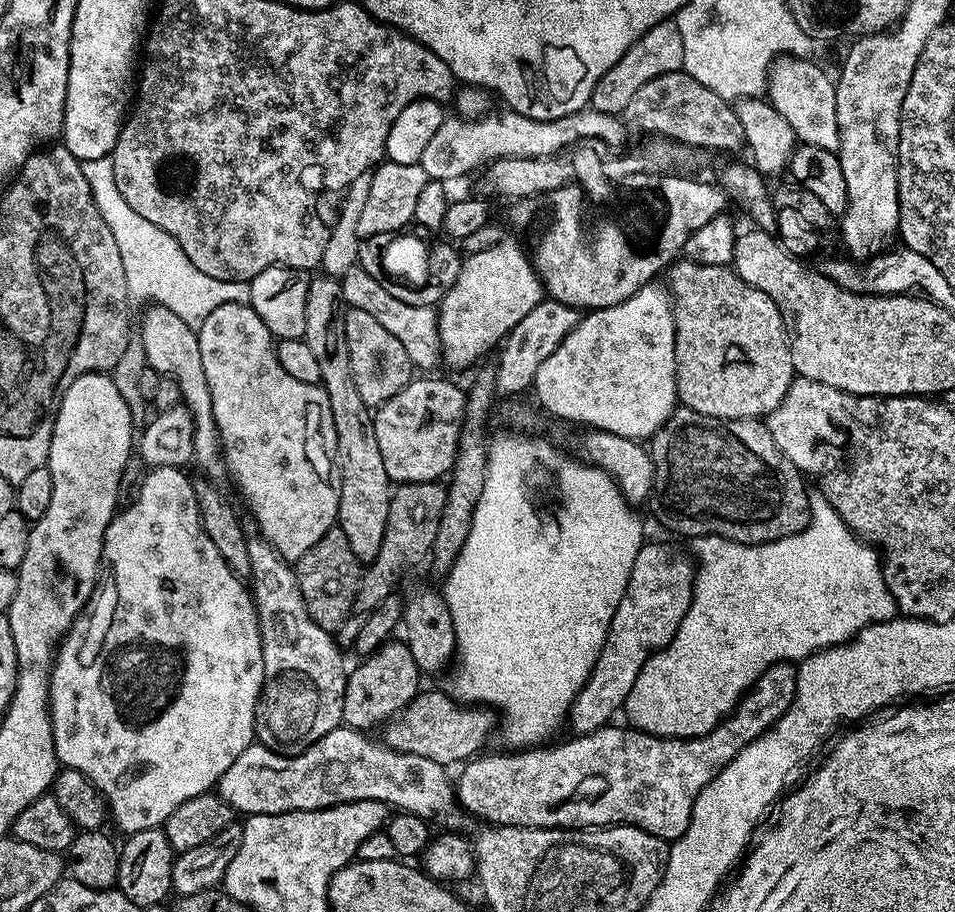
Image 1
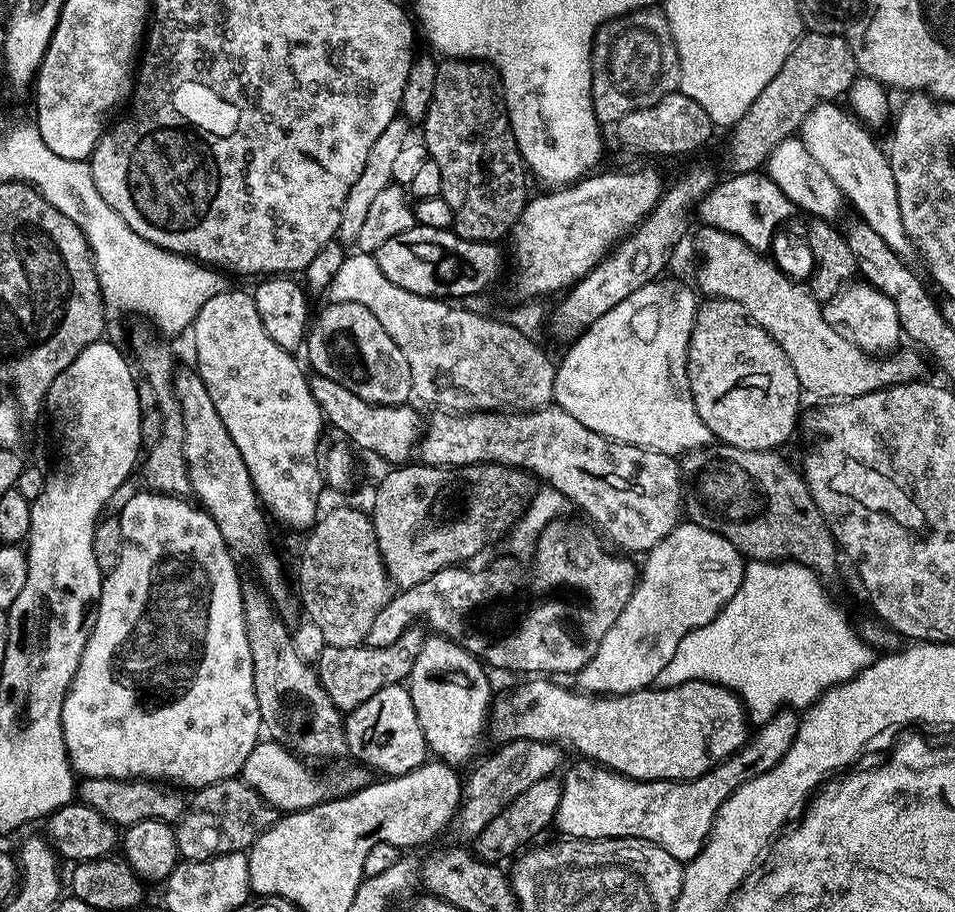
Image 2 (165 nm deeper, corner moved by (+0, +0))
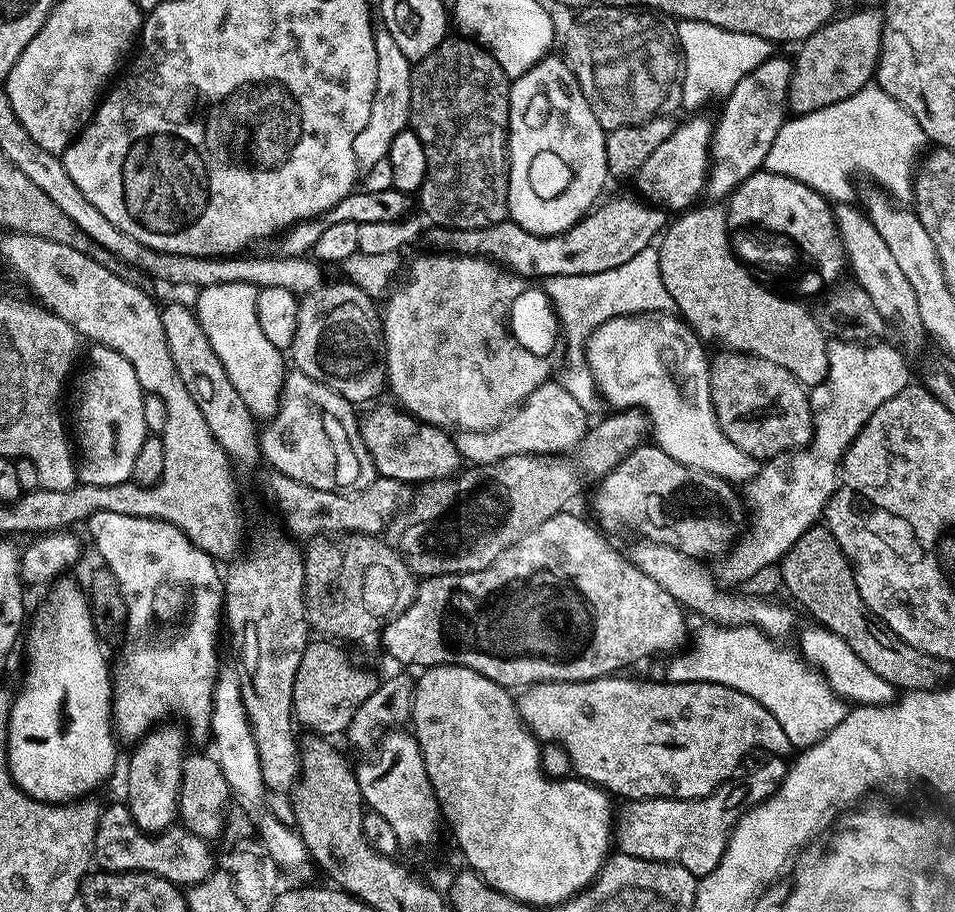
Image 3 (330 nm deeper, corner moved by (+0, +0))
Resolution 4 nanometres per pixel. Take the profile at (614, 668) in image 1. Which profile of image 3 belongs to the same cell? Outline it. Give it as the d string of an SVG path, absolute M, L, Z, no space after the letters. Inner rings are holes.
M828 340L828 373L820 384L811 385L808 401L812 411L812 441L807 448L797 448L794 452L783 452L774 459L761 463L760 473L753 480L747 481L742 488L742 499L750 513L750 523L740 539L732 545L732 549L714 568L714 575L721 585L736 586L755 578L759 572L768 567L779 565L783 556L806 534L806 530L817 527L827 513L830 498L842 483L842 465L848 448L854 438L870 422L870 414L882 406L882 402L890 402L894 394L909 387L908 364L904 361L905 353L899 347L891 348L885 342L869 342L857 344L851 340Z

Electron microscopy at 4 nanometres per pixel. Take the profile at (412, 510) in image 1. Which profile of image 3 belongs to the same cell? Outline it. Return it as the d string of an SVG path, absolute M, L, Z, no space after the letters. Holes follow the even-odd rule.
M623 408L608 415L612 416L597 424L595 421L589 427L580 447L571 453L570 458L511 456L497 464L468 466L445 480L429 480L419 485L420 497L417 500L415 497L388 525L387 539L400 553L409 570L420 578L445 576L451 572L473 572L490 566L490 562L497 560L514 542L526 538L530 530L542 526L546 518L554 518L554 514L565 511L569 507L568 500L574 499L580 492L580 480L596 482L608 476L634 449L649 439L647 412L639 408Z

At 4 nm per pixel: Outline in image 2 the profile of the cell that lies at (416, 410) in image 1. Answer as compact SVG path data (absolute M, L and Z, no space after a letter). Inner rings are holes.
M545 406L531 412L440 412L429 424L427 421L420 437L418 456L423 463L437 464L439 468L461 468L467 464L507 464L509 468L521 469L533 477L541 476L547 487L558 490L569 505L577 504L593 520L591 523L620 547L617 549L628 554L648 553L682 520L684 493L677 457L607 440L602 434L582 426L578 418L570 418L566 410L555 406Z

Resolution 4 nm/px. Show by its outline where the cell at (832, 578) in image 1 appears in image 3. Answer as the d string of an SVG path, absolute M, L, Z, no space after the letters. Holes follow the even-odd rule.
M751 626L704 627L708 628L691 637L687 650L669 659L673 659L668 664L667 679L671 683L714 682L742 690L742 694L750 694L754 702L762 702L762 706L766 706L766 710L778 718L778 726L786 730L786 738L790 738L796 750L814 746L822 737L830 734L830 730L834 730L842 718L846 718L849 705L837 696L823 675L799 651L779 648L776 645L779 643L773 637Z

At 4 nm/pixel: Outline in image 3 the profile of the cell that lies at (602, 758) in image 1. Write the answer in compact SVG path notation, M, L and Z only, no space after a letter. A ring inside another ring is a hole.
M764 758L764 761L757 766L753 772L748 772L743 776L743 774L737 775L735 778L727 780L722 786L718 786L716 789L709 794L709 796L703 796L697 800L671 800L670 798L650 798L649 800L630 800L627 801L623 806L624 809L619 809L618 815L614 820L614 844L617 849L625 856L633 856L634 858L642 858L643 860L657 860L658 862L666 862L667 864L677 864L682 866L686 870L690 870L690 874L702 877L706 874L710 874L710 870L714 870L718 866L718 862L722 862L722 854L726 850L728 845L728 839L732 833L733 828L735 828L737 822L746 815L750 809L759 804L764 804L766 798L770 798L778 790L778 786L782 786L782 782L786 778L788 773L789 761L784 758Z

